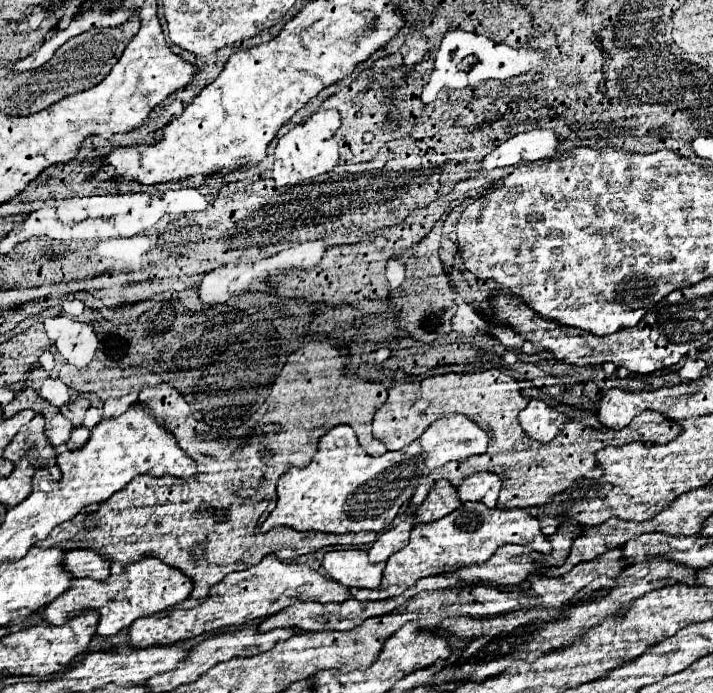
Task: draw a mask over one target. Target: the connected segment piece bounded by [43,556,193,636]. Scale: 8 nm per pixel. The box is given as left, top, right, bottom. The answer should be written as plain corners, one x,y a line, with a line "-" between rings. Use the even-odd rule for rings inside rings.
145,556
139,562
133,564
111,564
111,576
107,580
77,580
73,578
69,590
55,598
45,610
43,616
51,624
65,624
71,618
79,616
85,610
97,610
101,614
97,634
101,636
113,636
125,628
131,626
137,618
145,618
157,612
163,612
165,608
171,608
175,604
181,604
189,598
193,590
193,580
183,574
181,570
167,566
165,562

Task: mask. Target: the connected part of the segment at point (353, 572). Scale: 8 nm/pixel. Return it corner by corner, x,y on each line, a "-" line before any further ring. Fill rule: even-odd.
331,550
323,558
323,568
347,588
377,588
385,562
371,564
365,550

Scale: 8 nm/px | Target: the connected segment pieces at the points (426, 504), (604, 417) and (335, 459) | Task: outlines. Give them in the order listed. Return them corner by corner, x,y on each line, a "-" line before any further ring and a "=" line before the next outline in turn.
439,480
431,488
431,492
423,500
423,504
417,508
415,522
417,524
435,522
435,520
451,514
459,506
461,506
461,500
457,498
457,488
451,486
447,480
=
619,388
607,390
601,398
597,416
607,428
619,430
627,426
629,420
633,420
633,392
625,392
=
453,414
435,420
411,446
375,458
365,454
351,426
335,426
321,436
319,450
307,468
291,468
279,478
277,506
263,522
261,532
277,526
335,534
361,530
381,532
393,522
401,504
413,496
421,478
451,460
465,462
473,454
487,452
487,444
489,436
483,428
463,414

